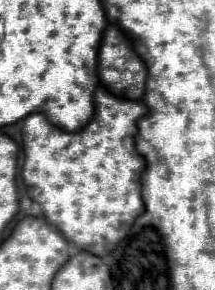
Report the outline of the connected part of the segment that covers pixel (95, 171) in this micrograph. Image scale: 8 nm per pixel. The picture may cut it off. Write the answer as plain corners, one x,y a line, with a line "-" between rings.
97,88
95,92
97,114
95,118
79,132
65,132
47,122
47,118
39,112
29,114
23,126
23,150
25,150
25,164
23,164
23,182
29,188
29,196
43,208
45,220
57,228
69,242
81,244
79,250
87,250
95,256
103,256
105,252
113,250
117,242
121,242
133,220
143,212
141,200
141,172
145,168
143,158
135,152
135,134
137,126
135,120
147,112
141,102
117,98
105,88

